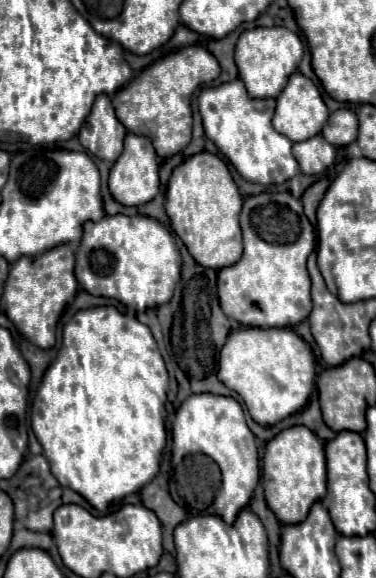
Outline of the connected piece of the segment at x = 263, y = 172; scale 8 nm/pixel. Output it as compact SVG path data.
M237 78L233 82L201 90L197 104L203 118L205 136L219 148L219 152L245 180L257 184L281 184L299 172L299 164L291 154L293 142L287 136L279 134L271 124L275 98L249 98L245 84Z

